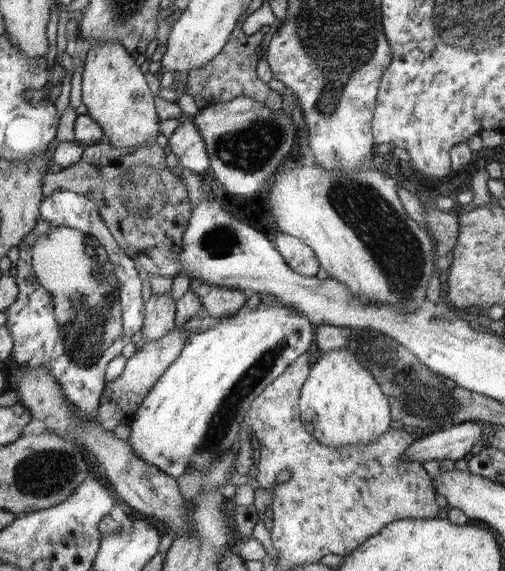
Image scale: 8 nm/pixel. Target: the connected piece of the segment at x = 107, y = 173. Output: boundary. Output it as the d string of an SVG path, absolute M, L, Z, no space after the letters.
M103 140L98 144L87 145L82 157L74 165L54 169L43 175L44 195L58 188L89 195L101 212L105 224L110 227L110 231L114 231L114 239L122 251L130 259L137 260L147 275L172 279L178 276L184 250L184 233L193 211L186 185L182 178L168 171L166 153L159 144L113 147Z

